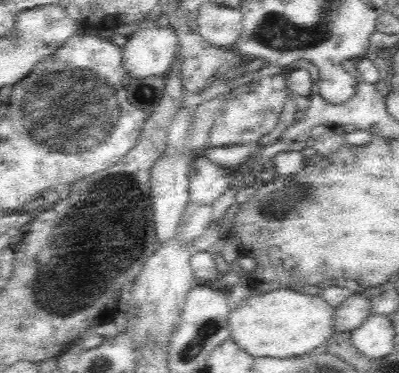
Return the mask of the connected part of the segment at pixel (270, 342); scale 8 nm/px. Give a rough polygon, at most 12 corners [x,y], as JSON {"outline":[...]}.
{"outline":[[292,289],[252,295],[230,339],[252,357],[308,355],[336,309]]}

